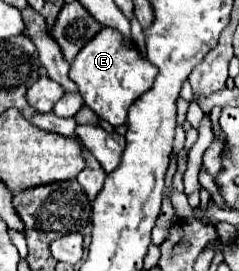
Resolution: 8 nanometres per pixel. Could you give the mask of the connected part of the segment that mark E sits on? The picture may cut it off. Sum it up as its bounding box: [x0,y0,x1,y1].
[70,27,158,127]

